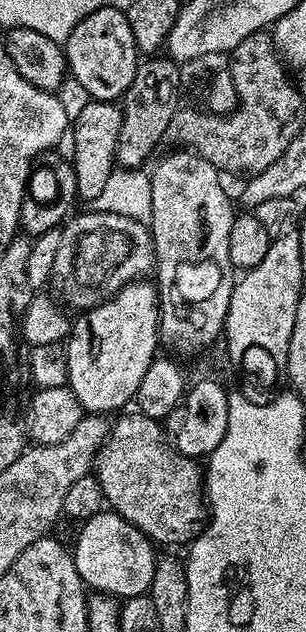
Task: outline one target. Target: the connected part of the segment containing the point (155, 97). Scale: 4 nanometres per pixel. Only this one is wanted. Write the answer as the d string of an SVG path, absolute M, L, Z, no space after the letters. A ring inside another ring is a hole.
M153 54L142 59L135 70L135 78L131 78L131 86L127 86L119 107L123 114L123 126L119 130L119 146L117 147L117 164L122 169L140 169L145 159L157 148L157 143L166 139L171 118L177 112L179 101L177 91L181 88L181 72L178 61L170 60L168 55Z

